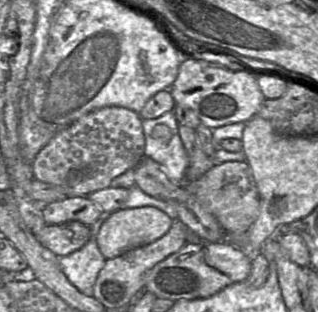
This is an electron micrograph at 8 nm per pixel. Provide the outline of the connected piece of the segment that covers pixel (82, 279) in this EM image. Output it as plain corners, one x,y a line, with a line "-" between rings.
105,215
100,216
90,226
90,239
81,249
59,257
59,265
64,275
73,286
86,296
93,295
97,276
106,262
96,241
99,229
106,219

